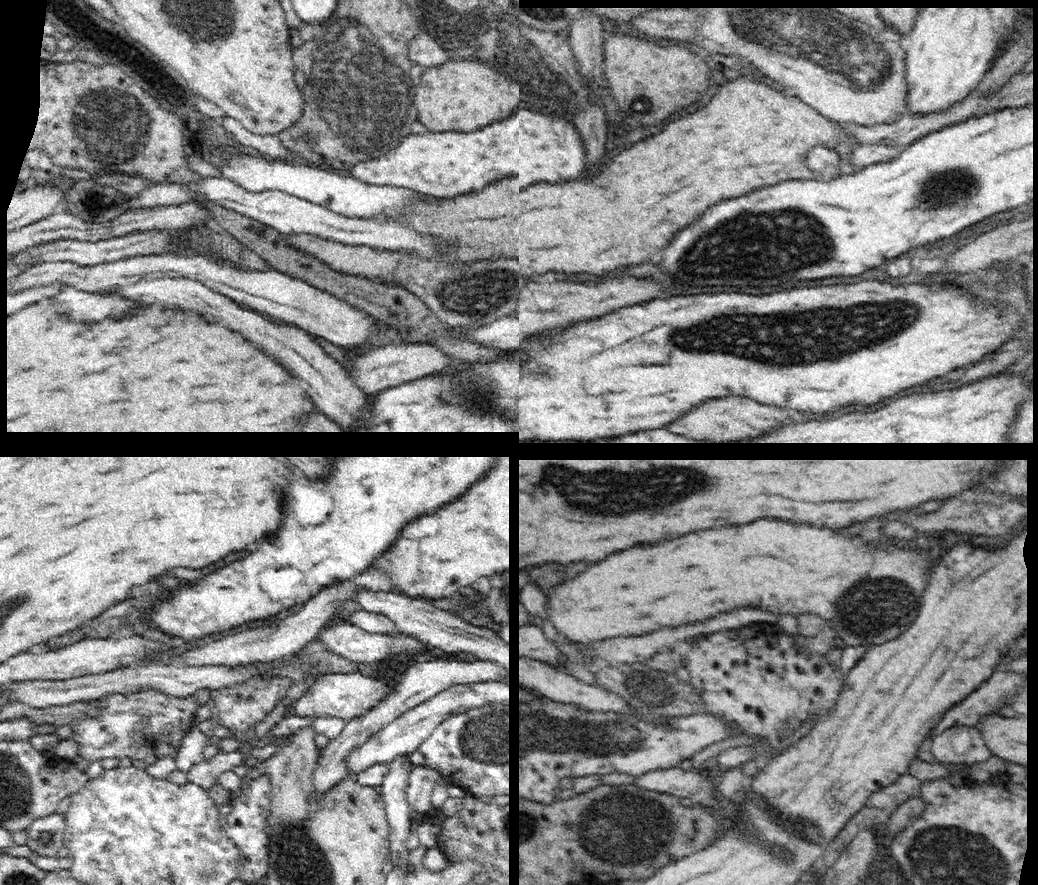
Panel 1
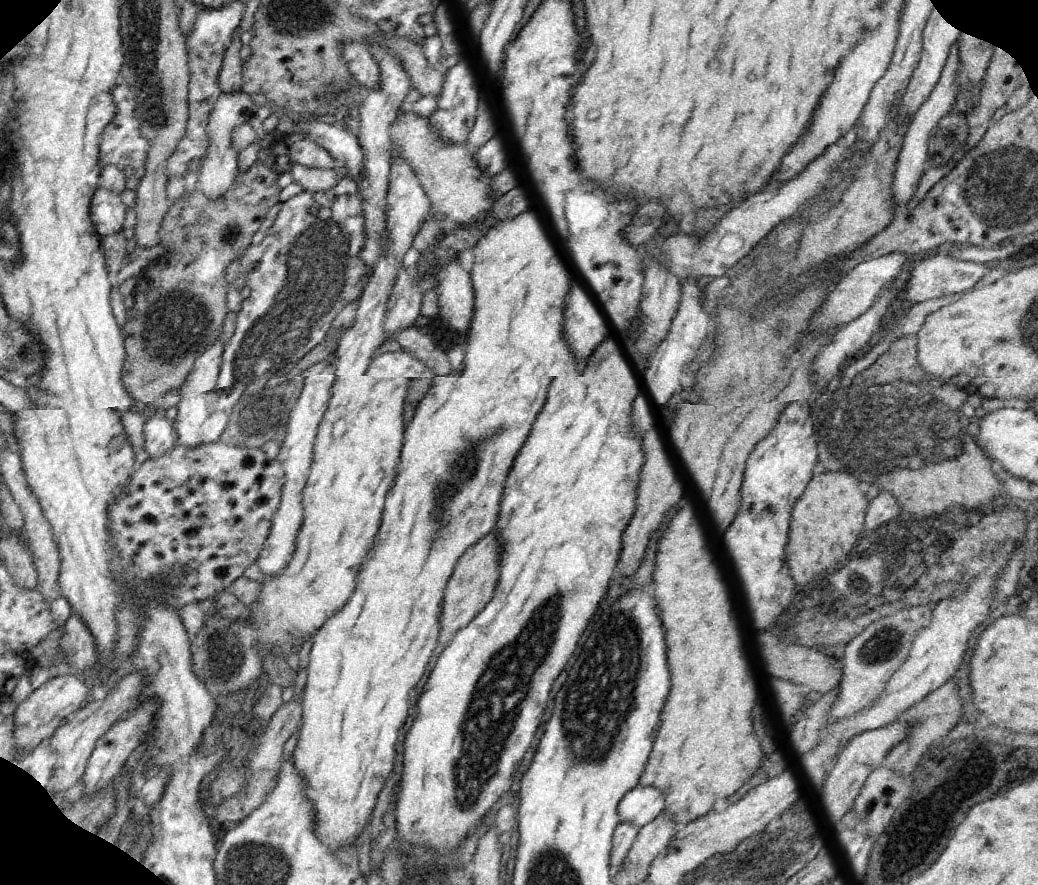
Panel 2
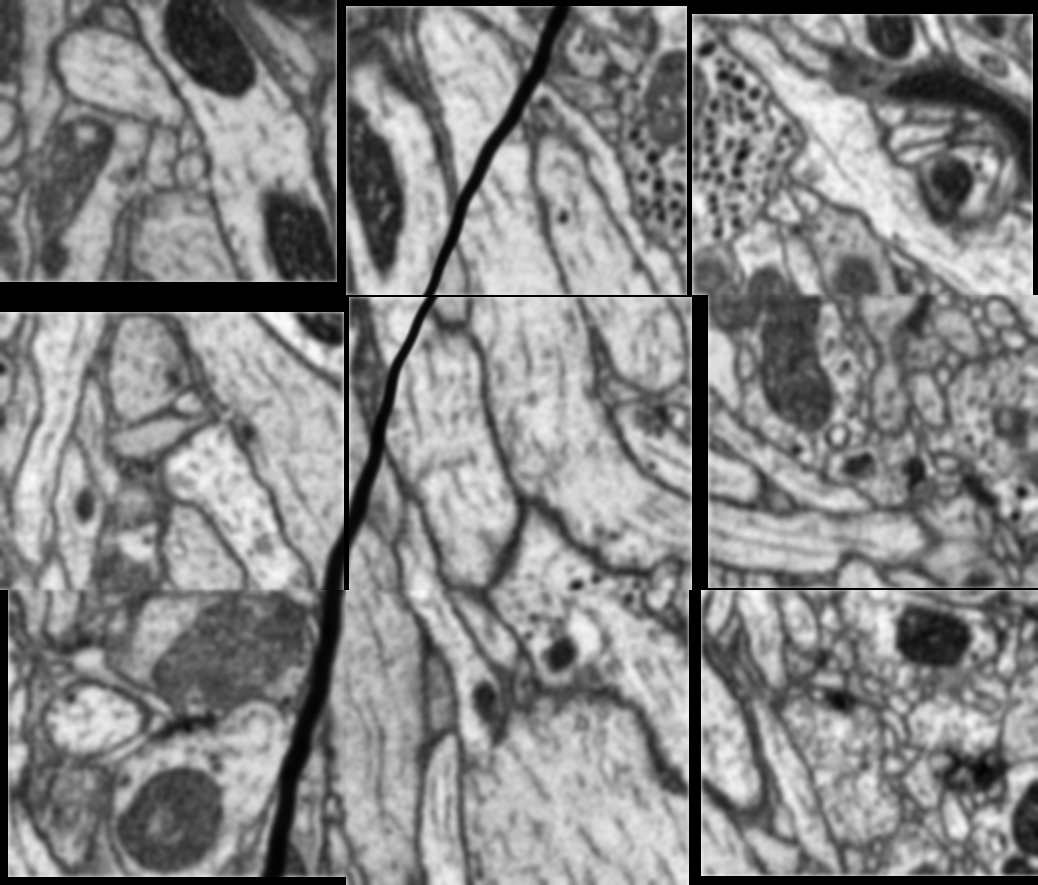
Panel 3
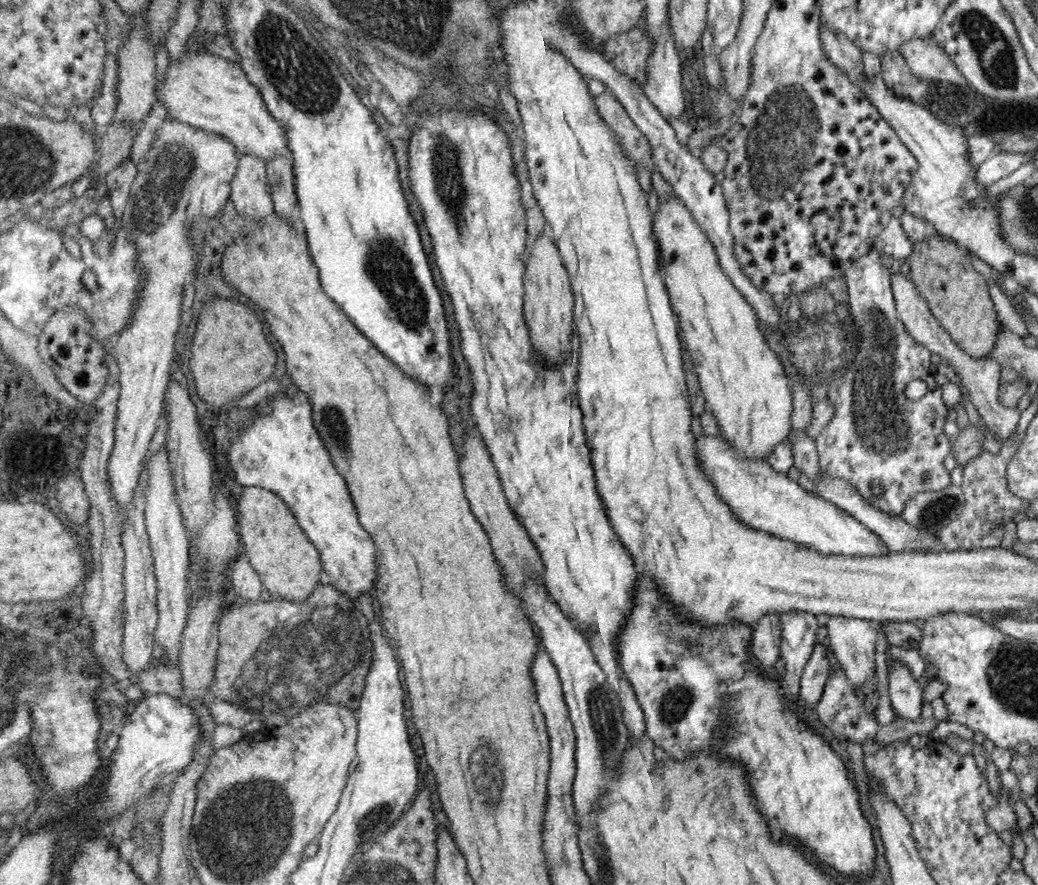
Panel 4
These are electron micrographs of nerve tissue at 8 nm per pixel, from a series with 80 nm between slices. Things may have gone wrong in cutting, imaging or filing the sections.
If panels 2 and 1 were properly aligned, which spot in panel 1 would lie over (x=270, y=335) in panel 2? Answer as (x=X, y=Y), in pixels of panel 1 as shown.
(x=590, y=743)

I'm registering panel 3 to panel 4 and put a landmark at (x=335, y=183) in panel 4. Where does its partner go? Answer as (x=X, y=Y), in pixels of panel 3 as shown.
(x=252, y=166)

